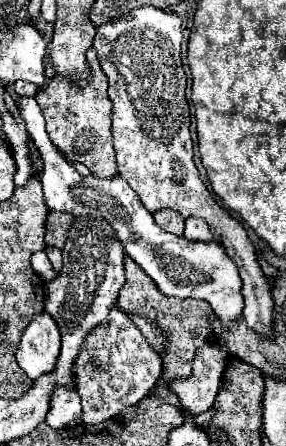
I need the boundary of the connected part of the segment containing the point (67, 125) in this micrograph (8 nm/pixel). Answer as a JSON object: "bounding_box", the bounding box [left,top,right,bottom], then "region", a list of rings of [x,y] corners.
{"bounding_box":[36,50,118,178],"region":[[[96,50],[86,52],[86,62],[90,66],[90,76],[86,86],[74,84],[74,78],[54,76],[50,84],[36,94],[36,102],[42,108],[46,118],[46,130],[52,144],[64,154],[64,158],[74,164],[82,162],[90,168],[96,178],[110,178],[118,172],[112,148],[112,122],[110,110],[112,102],[108,100],[108,80],[96,58]]]}

